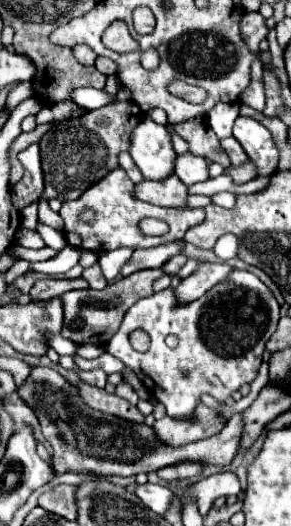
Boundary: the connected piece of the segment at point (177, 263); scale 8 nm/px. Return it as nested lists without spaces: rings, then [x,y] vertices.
[[[174,255],[174,259],[168,259],[166,265],[162,265],[162,271],[166,271],[168,275],[176,275],[178,269],[186,263],[186,257],[184,255]]]

